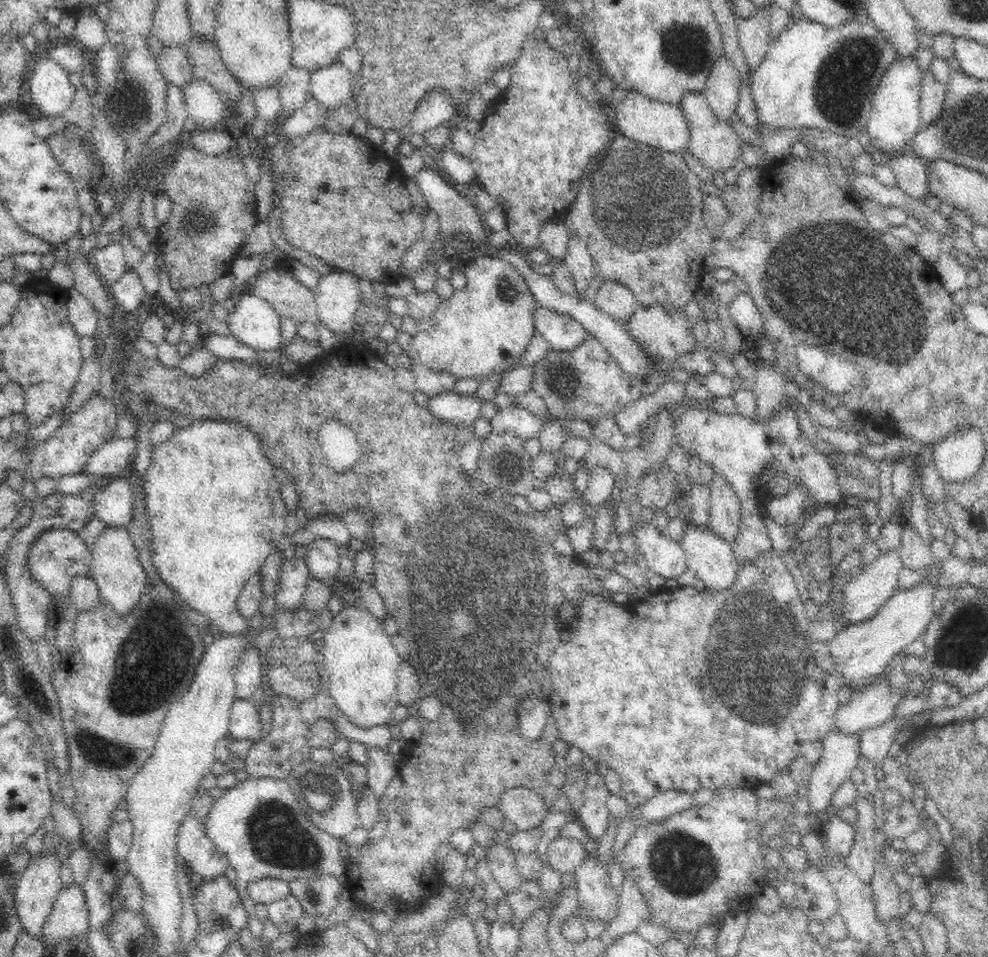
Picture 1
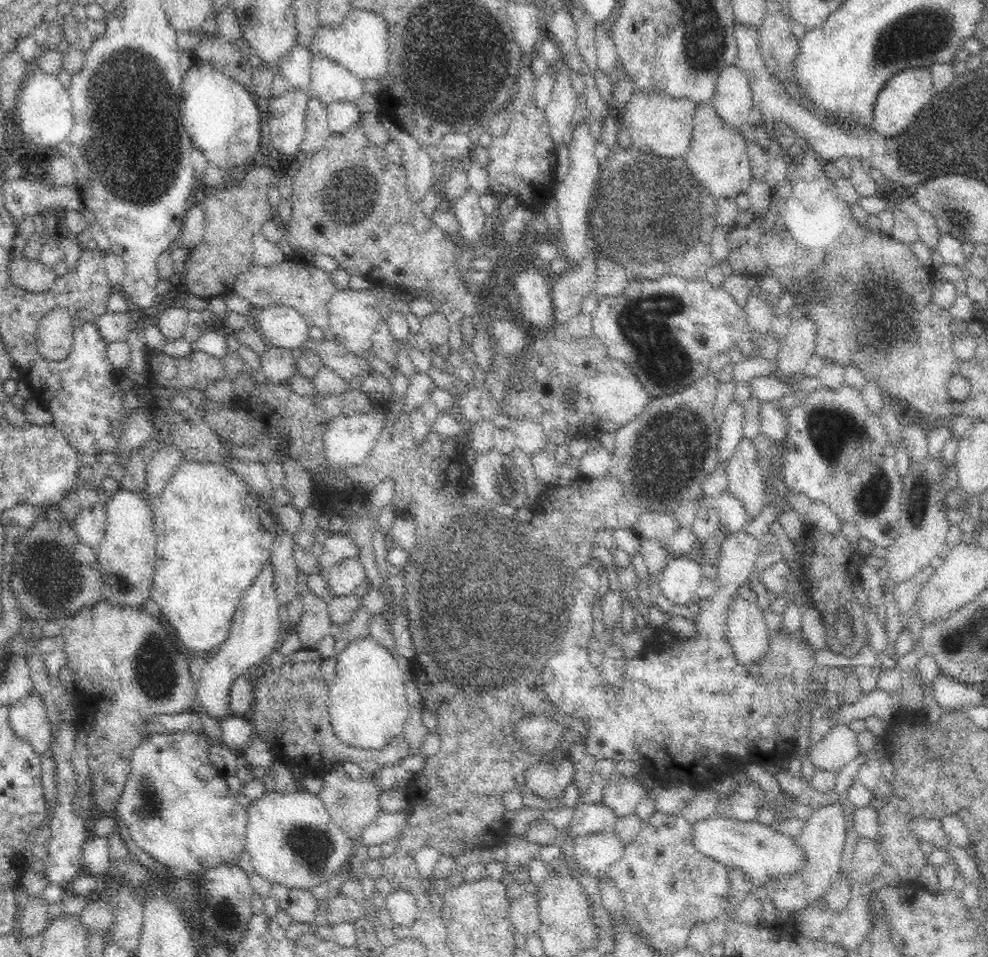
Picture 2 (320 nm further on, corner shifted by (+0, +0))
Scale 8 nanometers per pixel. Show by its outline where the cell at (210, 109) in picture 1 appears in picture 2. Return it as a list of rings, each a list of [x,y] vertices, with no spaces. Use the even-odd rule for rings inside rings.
[[[194,60],[184,72],[180,114],[193,147],[200,151],[210,164],[222,170],[226,182],[236,182],[248,169],[256,166],[256,154],[260,150],[260,123],[265,119],[264,103],[254,95],[252,89],[242,86],[205,60]]]

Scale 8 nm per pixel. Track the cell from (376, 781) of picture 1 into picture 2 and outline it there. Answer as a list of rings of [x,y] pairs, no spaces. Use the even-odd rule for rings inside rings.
[[[410,811],[400,814],[380,812],[376,819],[364,828],[360,842],[367,848],[380,847],[396,840],[410,820]]]

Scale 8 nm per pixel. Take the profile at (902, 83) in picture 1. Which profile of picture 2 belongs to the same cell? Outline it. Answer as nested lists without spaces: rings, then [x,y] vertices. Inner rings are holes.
[[[911,68],[896,74],[878,94],[876,106],[872,109],[871,129],[880,133],[887,140],[900,136],[915,126],[923,108],[928,105],[935,95],[931,72],[927,69]]]

